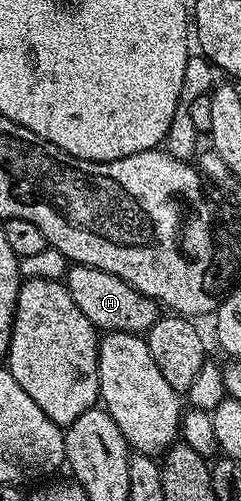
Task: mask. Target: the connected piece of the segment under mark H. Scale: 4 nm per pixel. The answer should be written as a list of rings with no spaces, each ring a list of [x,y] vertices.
[[[73,264],[63,277],[65,289],[75,298],[75,306],[83,310],[83,318],[91,322],[94,328],[102,333],[136,332],[148,333],[151,326],[159,318],[159,305],[151,297],[135,290],[123,278],[115,278],[115,274],[107,274],[98,268],[86,264]]]

